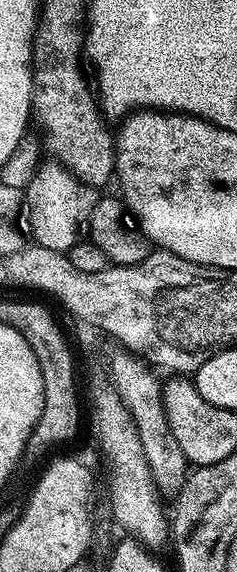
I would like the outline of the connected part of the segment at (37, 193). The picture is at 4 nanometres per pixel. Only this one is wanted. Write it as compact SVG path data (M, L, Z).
M42 164L36 170L38 173L30 181L28 178L23 189L23 205L27 210L27 229L31 237L31 232L33 232L32 240L36 244L56 253L65 253L82 236L89 214L99 200L99 193L96 188L86 188L68 169L62 168L61 165L48 164L45 166Z

